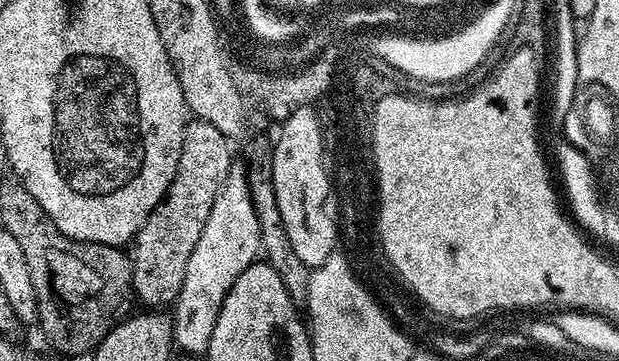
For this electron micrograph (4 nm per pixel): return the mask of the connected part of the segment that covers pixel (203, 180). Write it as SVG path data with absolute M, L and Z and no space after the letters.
M190 120L183 135L183 151L179 155L179 167L175 171L175 179L166 191L165 197L151 211L151 215L143 223L131 245L133 263L133 291L138 302L145 307L169 307L174 304L183 287L183 275L187 275L187 259L191 259L191 251L195 251L195 243L199 243L199 235L203 235L203 227L207 227L207 215L211 215L211 203L215 203L215 195L223 187L235 157L229 150L230 138L219 131L219 127L211 127L211 123Z

